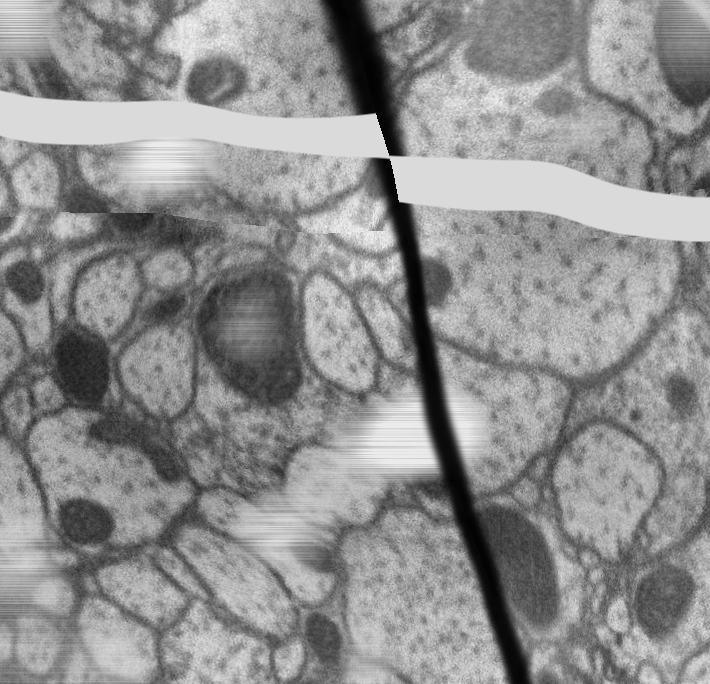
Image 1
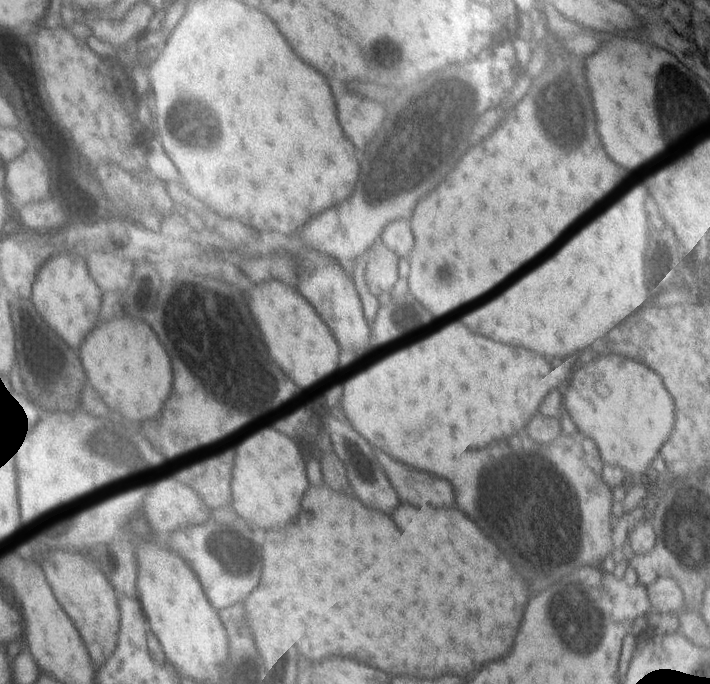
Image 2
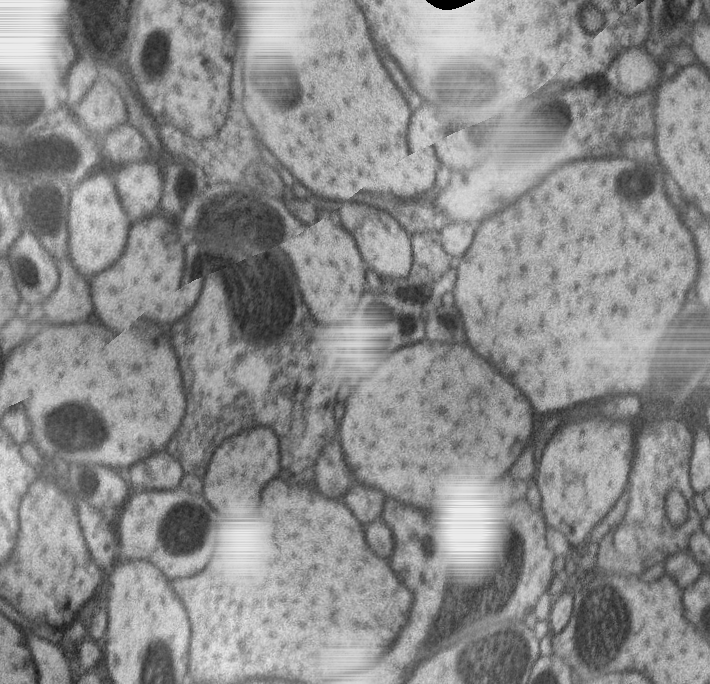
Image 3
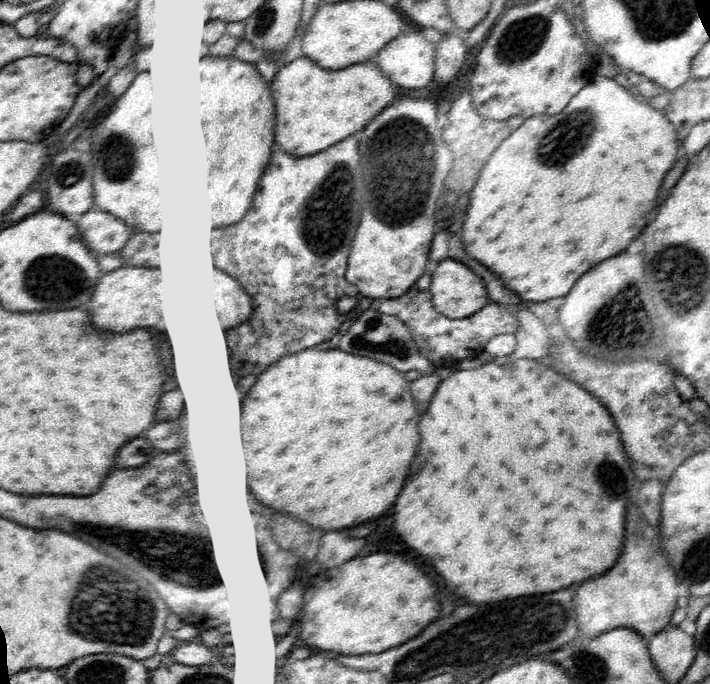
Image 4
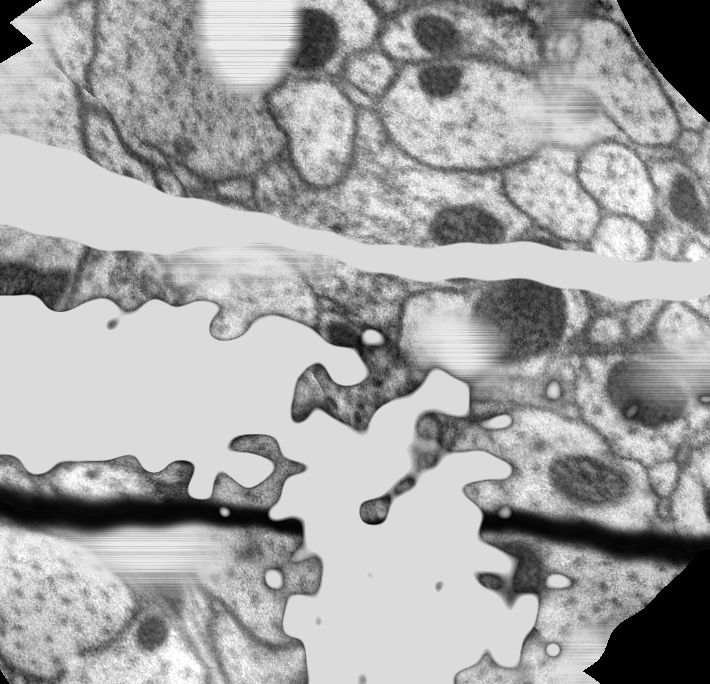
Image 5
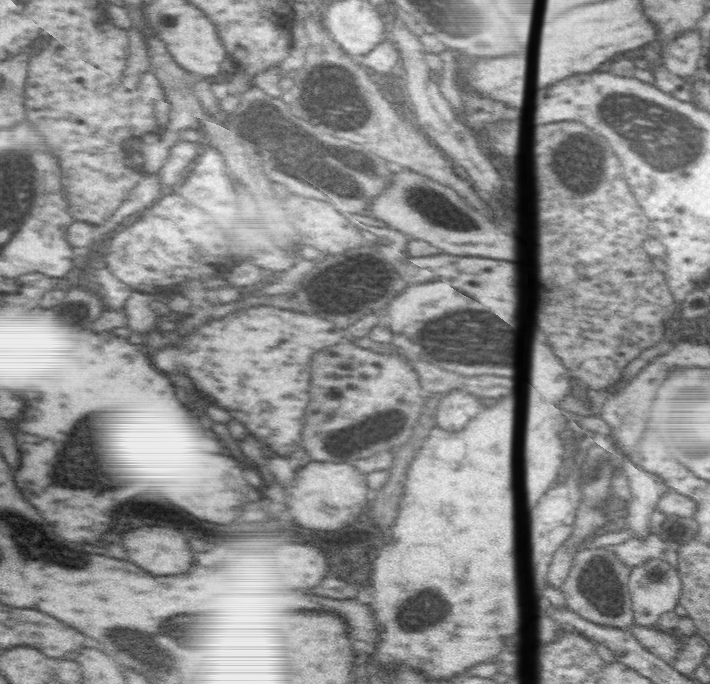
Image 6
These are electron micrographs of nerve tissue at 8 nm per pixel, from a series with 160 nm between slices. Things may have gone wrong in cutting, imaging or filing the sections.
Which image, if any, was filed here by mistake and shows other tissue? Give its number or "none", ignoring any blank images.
6

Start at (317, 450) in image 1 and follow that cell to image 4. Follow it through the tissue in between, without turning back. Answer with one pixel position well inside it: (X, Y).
(131, 298)

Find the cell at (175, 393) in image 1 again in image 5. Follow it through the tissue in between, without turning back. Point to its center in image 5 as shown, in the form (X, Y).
(543, 186)

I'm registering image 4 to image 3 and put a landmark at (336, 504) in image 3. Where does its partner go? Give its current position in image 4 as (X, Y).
(167, 408)

